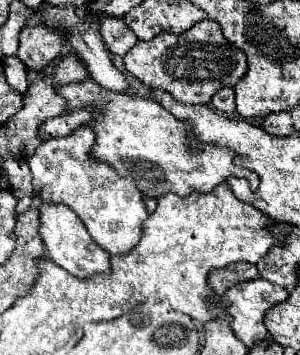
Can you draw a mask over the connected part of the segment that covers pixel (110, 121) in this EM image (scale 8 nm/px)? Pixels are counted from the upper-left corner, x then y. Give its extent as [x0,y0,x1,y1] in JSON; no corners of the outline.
[56,78,258,198]

